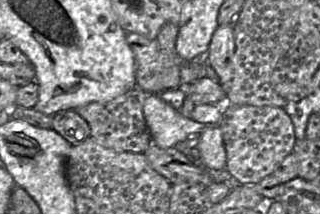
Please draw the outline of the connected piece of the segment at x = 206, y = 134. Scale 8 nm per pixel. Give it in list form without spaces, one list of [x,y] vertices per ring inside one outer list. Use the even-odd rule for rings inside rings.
[[[208,125],[199,134],[201,162],[211,170],[226,169],[227,155],[223,142],[223,135],[219,125]]]

